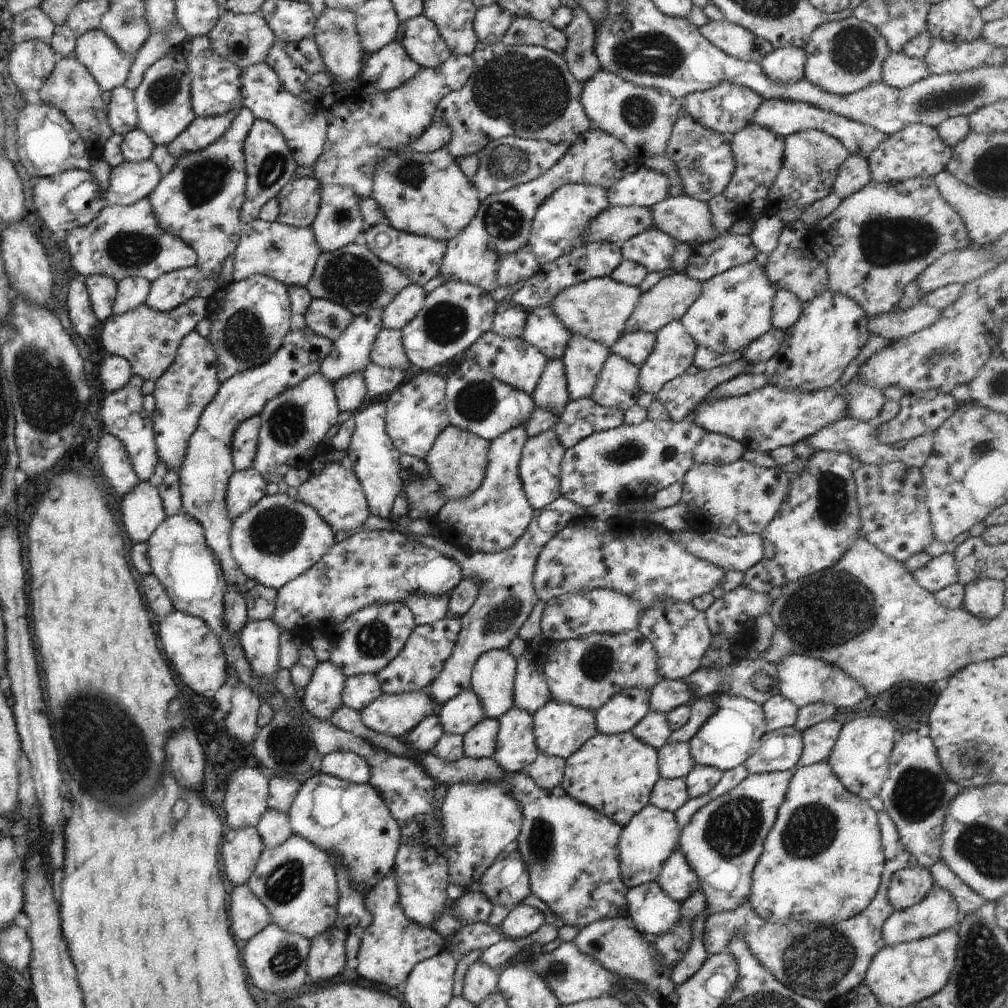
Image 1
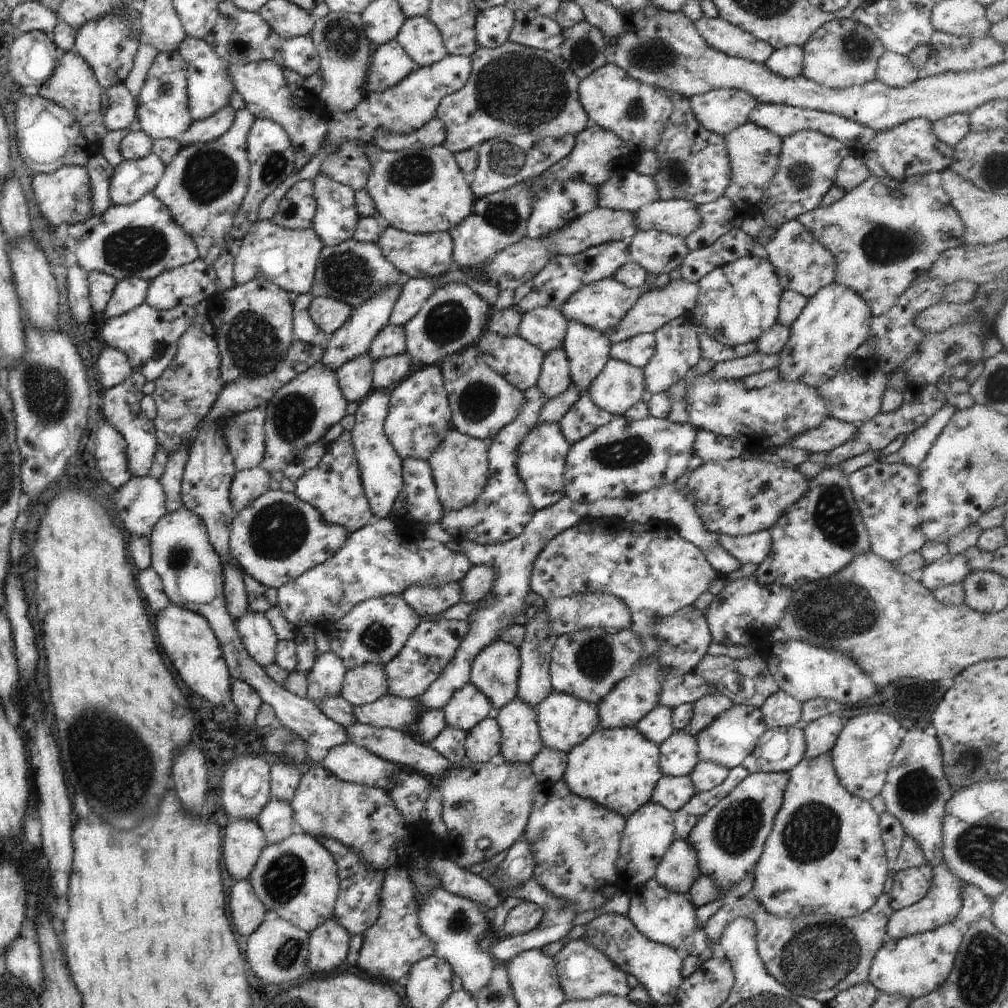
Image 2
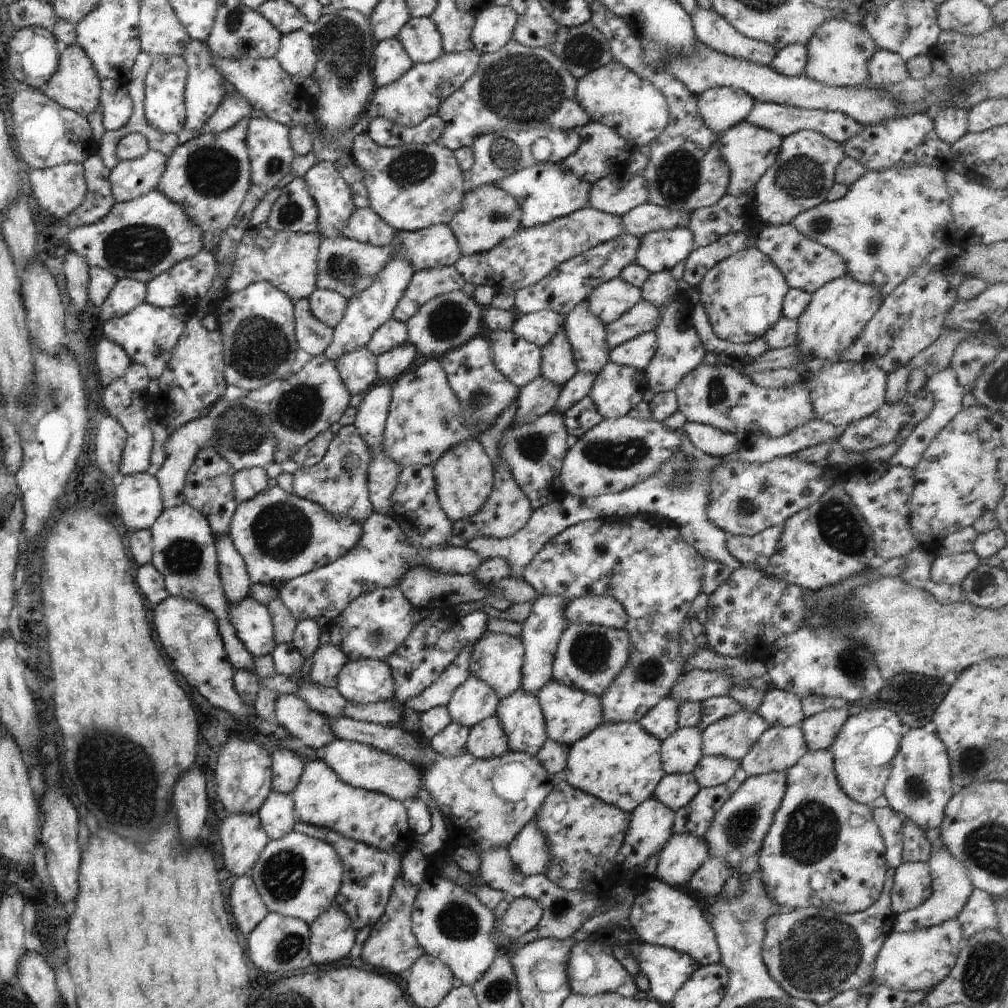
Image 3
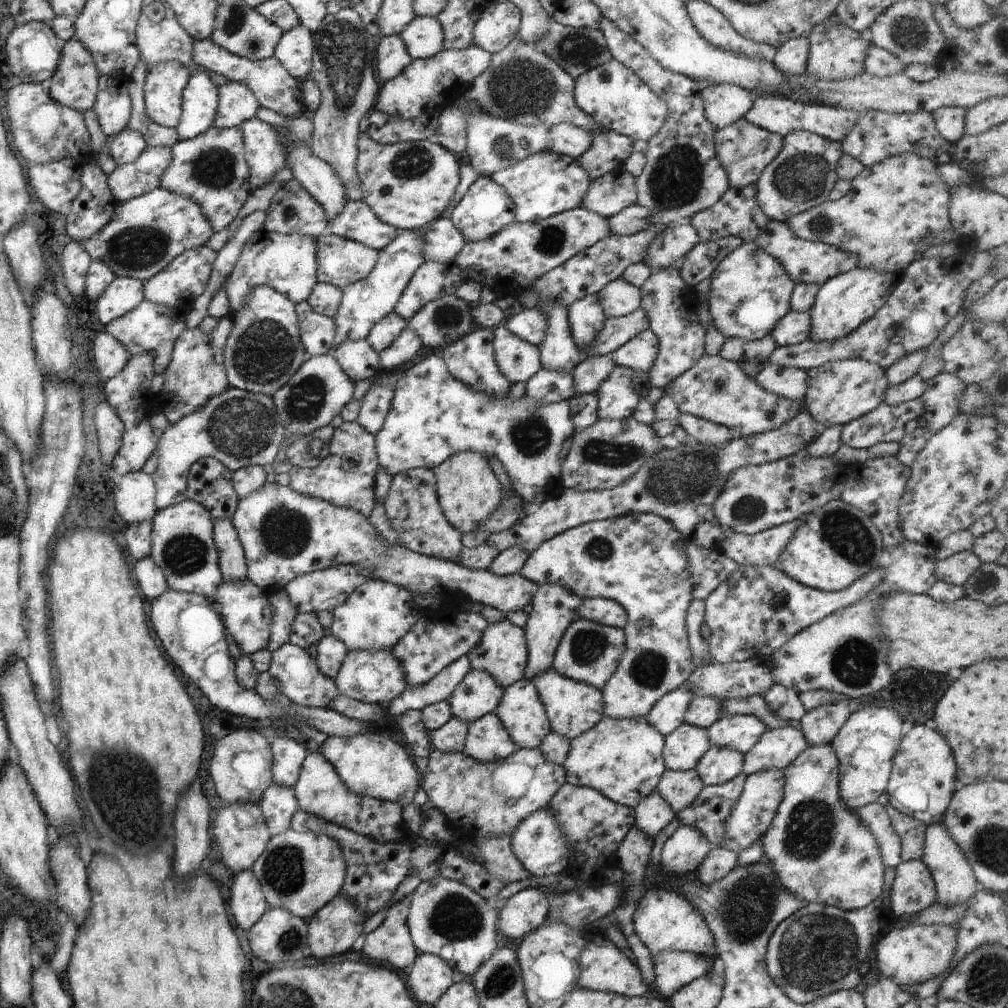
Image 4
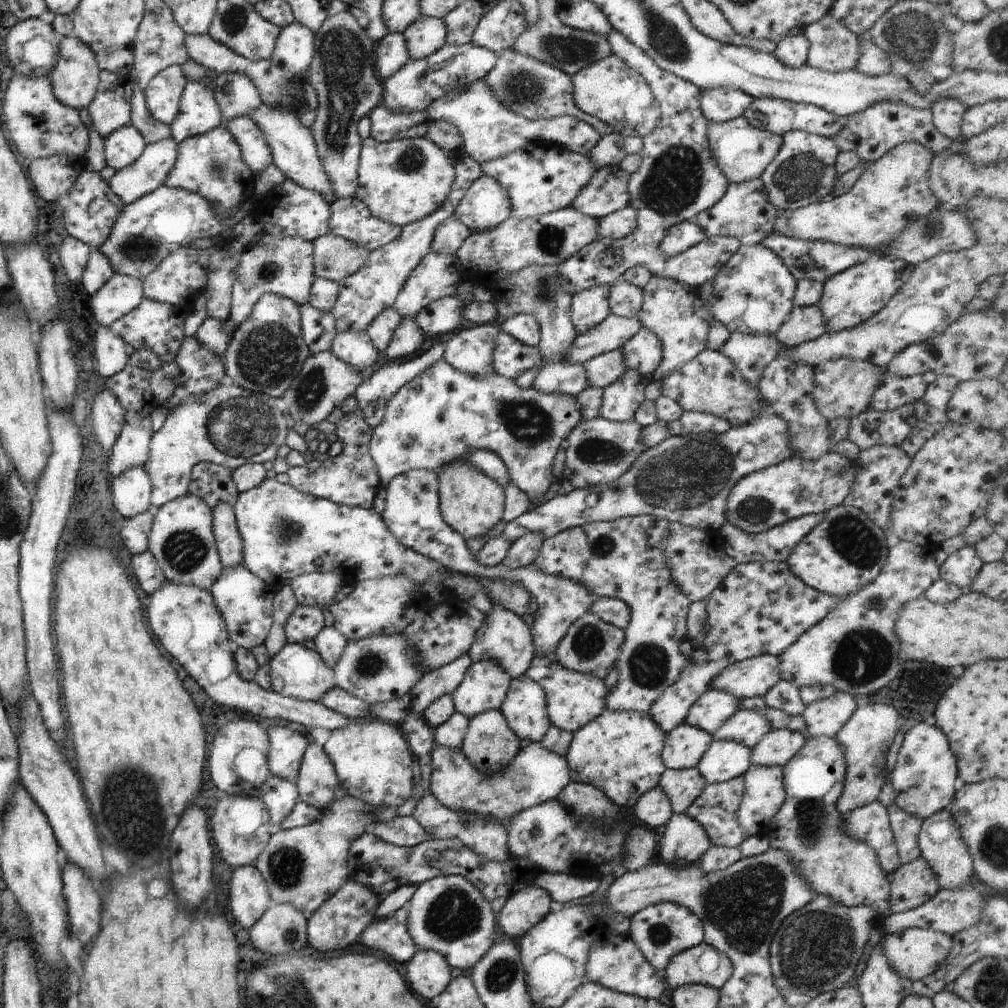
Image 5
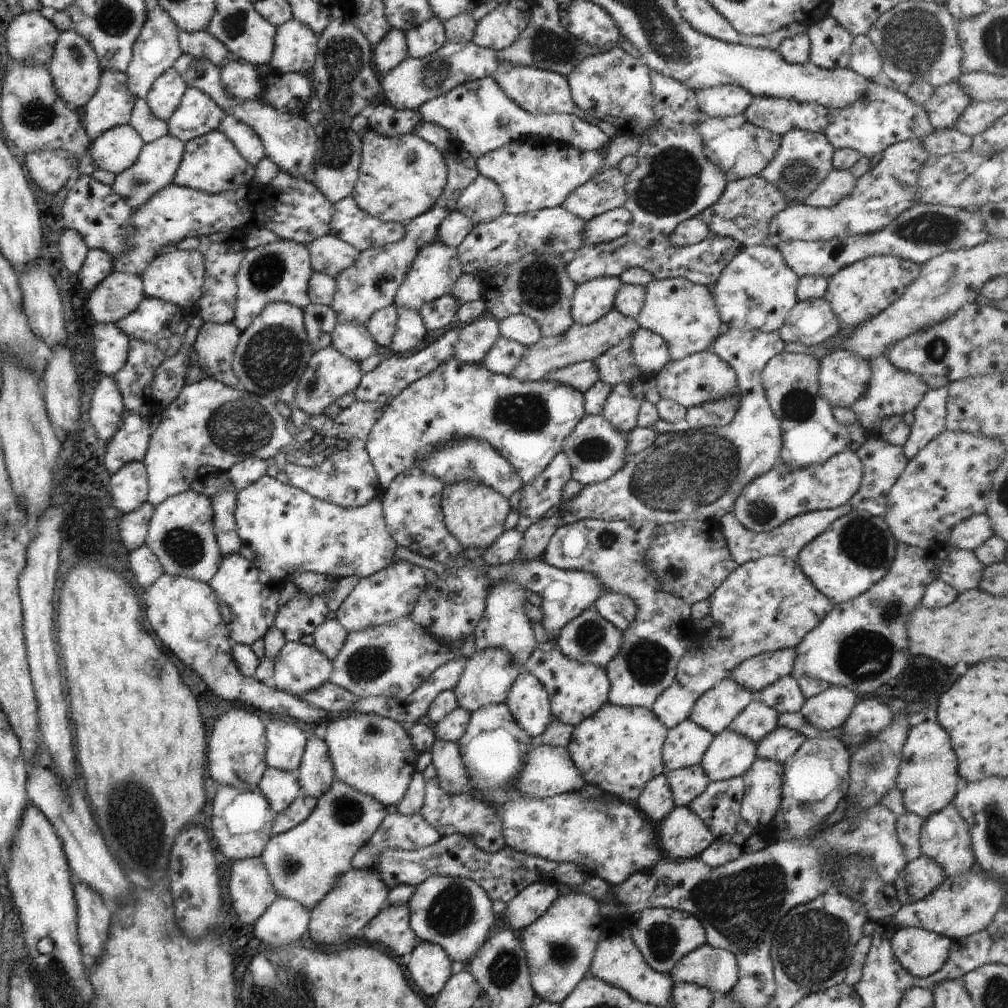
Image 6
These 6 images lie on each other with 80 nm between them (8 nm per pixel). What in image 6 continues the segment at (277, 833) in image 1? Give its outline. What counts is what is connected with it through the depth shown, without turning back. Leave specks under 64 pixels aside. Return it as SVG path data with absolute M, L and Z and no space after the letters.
M269 766L264 770L256 786L274 814L285 811L293 800L303 796L295 772L280 771Z

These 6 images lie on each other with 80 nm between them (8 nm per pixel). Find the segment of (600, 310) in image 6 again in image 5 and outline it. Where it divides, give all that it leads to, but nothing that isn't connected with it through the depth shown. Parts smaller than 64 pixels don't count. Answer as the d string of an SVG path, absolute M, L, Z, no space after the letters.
M610 285L596 286L571 296L569 318L577 335L586 333L610 315L609 287Z

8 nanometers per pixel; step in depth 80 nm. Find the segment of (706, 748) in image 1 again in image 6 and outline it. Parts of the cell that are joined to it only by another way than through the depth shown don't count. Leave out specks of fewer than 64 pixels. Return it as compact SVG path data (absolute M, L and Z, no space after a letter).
M752 700L734 719L725 730L744 736L747 740L757 744L766 734L776 726L777 713L766 707L759 700Z

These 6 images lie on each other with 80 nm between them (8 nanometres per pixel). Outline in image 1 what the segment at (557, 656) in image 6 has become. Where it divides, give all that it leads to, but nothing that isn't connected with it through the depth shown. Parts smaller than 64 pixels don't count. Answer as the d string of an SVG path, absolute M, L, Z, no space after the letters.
M550 699L532 714L532 733L538 753L565 760L596 734L594 712Z

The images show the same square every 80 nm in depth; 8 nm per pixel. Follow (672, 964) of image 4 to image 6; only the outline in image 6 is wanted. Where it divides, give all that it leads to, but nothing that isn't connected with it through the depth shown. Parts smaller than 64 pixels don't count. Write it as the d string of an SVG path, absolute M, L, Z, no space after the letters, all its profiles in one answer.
M705 943L677 960L668 973L673 984L696 984L716 995L729 992L737 980L738 968L733 954Z

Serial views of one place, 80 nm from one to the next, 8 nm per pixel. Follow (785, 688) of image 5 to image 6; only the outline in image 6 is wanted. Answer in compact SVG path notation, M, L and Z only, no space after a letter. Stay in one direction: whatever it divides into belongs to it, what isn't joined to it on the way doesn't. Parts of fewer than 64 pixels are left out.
M785 675L760 690L757 700L776 713L799 713L804 698L795 678Z

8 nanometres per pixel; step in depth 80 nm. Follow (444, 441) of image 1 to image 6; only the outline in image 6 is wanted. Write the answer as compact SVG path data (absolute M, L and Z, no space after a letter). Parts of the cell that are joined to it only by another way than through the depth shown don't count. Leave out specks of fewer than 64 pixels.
M460 480L447 483L440 496L440 511L445 528L452 537L461 544L463 548L478 548L480 554L495 540L503 530L503 520L512 506L508 504L508 499L498 495L492 488L486 487L476 480Z

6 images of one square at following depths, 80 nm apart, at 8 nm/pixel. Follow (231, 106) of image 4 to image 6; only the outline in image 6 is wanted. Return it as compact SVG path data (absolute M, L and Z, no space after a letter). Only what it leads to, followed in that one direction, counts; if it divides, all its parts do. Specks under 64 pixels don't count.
M241 60L228 61L219 69L219 80L225 93L235 101L260 98L261 85L254 65Z

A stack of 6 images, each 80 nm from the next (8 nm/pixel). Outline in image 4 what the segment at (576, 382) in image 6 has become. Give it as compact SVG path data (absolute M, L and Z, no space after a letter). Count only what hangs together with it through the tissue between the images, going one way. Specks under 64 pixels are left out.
M540 368L525 384L524 396L539 405L568 401L572 396L571 373Z

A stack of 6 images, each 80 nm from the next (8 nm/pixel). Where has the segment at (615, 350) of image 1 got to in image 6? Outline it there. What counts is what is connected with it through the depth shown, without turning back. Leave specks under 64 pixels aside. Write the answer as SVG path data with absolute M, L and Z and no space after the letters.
M637 329L630 342L634 367L645 378L653 378L668 361L665 341L647 329Z

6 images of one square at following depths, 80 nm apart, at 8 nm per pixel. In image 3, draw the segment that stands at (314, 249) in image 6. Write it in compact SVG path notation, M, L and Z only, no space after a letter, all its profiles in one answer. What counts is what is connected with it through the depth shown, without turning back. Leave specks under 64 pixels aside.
M343 236L336 239L320 238L316 260L315 288L335 291L344 299L349 299L371 286L378 272L386 265L389 252L387 247L360 243Z

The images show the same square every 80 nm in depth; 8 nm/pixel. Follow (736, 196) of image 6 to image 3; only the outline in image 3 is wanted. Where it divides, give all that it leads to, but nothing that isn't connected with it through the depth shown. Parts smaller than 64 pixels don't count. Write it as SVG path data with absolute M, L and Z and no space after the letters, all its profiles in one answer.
M725 194L711 206L693 209L690 212L690 221L686 226L692 234L693 249L707 247L729 233L746 235L748 230L760 225L758 216L753 213L755 208L753 194L738 197Z

